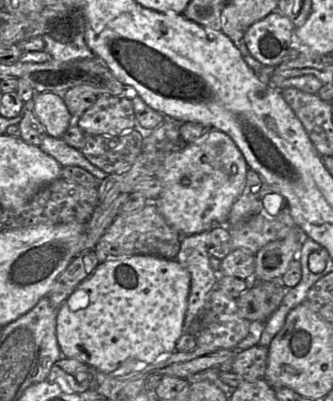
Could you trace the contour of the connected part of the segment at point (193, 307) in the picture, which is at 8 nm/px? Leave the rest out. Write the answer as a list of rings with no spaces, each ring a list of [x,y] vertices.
[[[210,231],[182,236],[176,260],[190,273],[191,286],[184,319],[184,332],[196,336],[196,322],[205,303],[218,284],[219,274],[213,270],[208,253]]]

